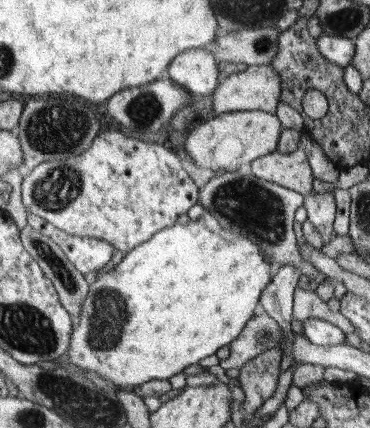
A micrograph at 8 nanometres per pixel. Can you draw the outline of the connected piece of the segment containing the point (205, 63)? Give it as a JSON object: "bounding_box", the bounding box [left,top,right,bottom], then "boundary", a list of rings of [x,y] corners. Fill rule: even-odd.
{"bounding_box":[166,47,221,98],"boundary":[[[204,47],[187,49],[175,56],[166,77],[183,86],[194,98],[213,95],[221,83],[218,62]]]}

